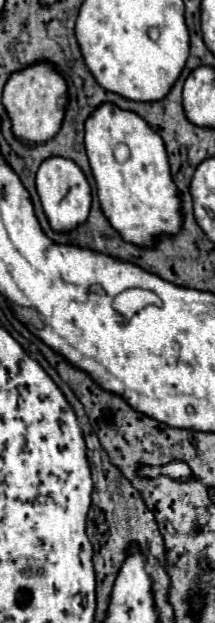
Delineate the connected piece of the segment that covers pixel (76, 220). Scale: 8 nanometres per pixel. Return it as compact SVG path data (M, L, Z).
M58 156L44 160L36 174L36 188L38 188L38 196L42 202L44 214L54 232L76 230L76 226L80 226L88 220L90 206L92 206L92 190L90 190L86 176L72 160L58 158Z

